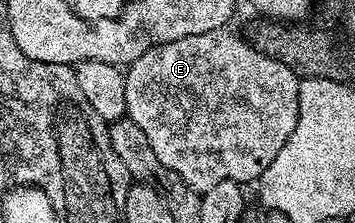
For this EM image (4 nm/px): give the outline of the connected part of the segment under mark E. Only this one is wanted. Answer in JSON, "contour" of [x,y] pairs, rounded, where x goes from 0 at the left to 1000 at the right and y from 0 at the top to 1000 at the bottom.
{"contour":[[[648,130],[592,135],[566,143],[566,161],[521,161],[521,179],[487,179],[476,197],[434,206],[408,251],[397,251],[352,314],[352,466],[358,471],[358,525],[408,592],[408,614],[431,664],[442,717],[454,722],[479,767],[499,776],[527,834],[544,843],[552,865],[583,865],[592,843],[606,843],[611,825],[628,816],[670,816],[676,825],[715,821],[780,717],[780,682],[803,664],[814,610],[825,610],[825,574],[837,574],[837,520],[842,516],[842,372],[848,363],[803,287],[780,287],[780,269],[758,269],[735,233],[710,215],[704,184],[693,166],[670,170],[662,152],[648,152]]]}

